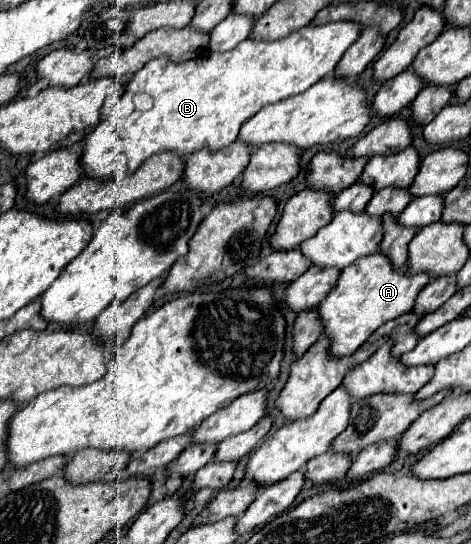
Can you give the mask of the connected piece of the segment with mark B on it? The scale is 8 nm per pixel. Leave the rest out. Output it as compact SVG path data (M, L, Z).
M339 20L339 22L331 22L331 24L319 24L319 26L307 24L307 26L303 26L301 30L295 30L293 34L289 34L289 36L285 36L285 38L281 38L281 40L273 40L273 42L269 42L269 40L257 40L257 38L247 38L247 40L243 40L241 44L237 44L233 50L227 50L227 52L211 52L211 54L207 54L207 56L203 56L203 58L195 58L195 60L187 60L187 62L173 62L173 60L169 60L167 56L159 56L159 58L147 62L147 64L129 80L125 94L119 98L119 102L117 102L117 106L113 108L113 112L109 114L109 118L105 118L105 120L85 138L85 148L83 148L83 156L81 156L81 166L83 166L83 170L85 170L85 176L89 176L89 178L97 178L97 176L99 176L99 180L111 180L113 176L117 178L117 176L123 176L125 172L133 174L147 158L151 158L153 154L159 154L159 152L177 152L179 156L189 156L189 154L193 154L193 152L197 152L197 150L203 150L203 148L207 148L207 150L221 150L221 148L229 146L231 142L237 140L237 134L239 134L241 126L243 126L249 118L253 118L263 106L275 104L275 102L285 100L285 98L295 96L295 94L301 94L301 92L305 92L309 86L313 86L315 82L319 82L321 78L325 78L327 74L331 74L331 72L337 68L337 64L339 64L341 56L345 54L345 50L347 50L359 36L361 36L361 24L351 22L351 20Z

